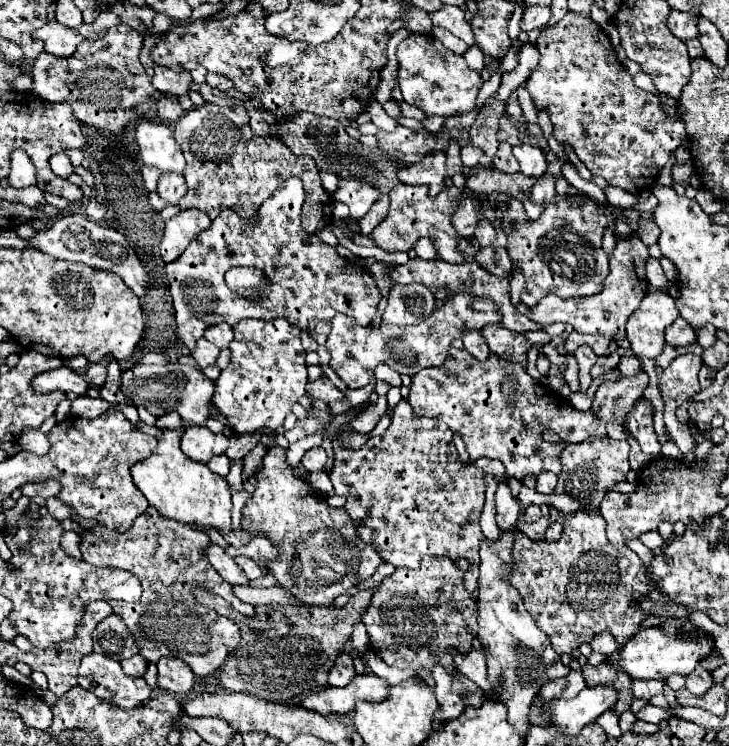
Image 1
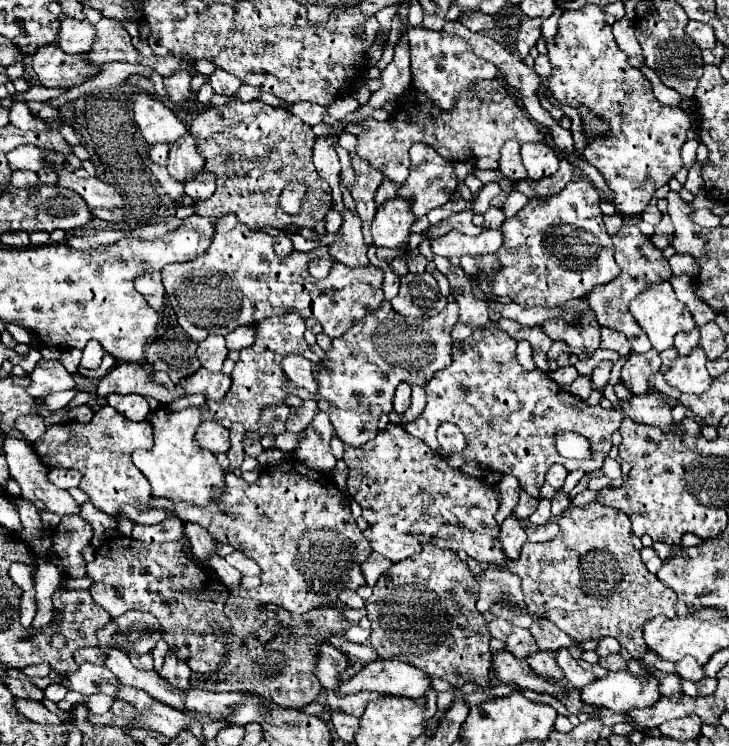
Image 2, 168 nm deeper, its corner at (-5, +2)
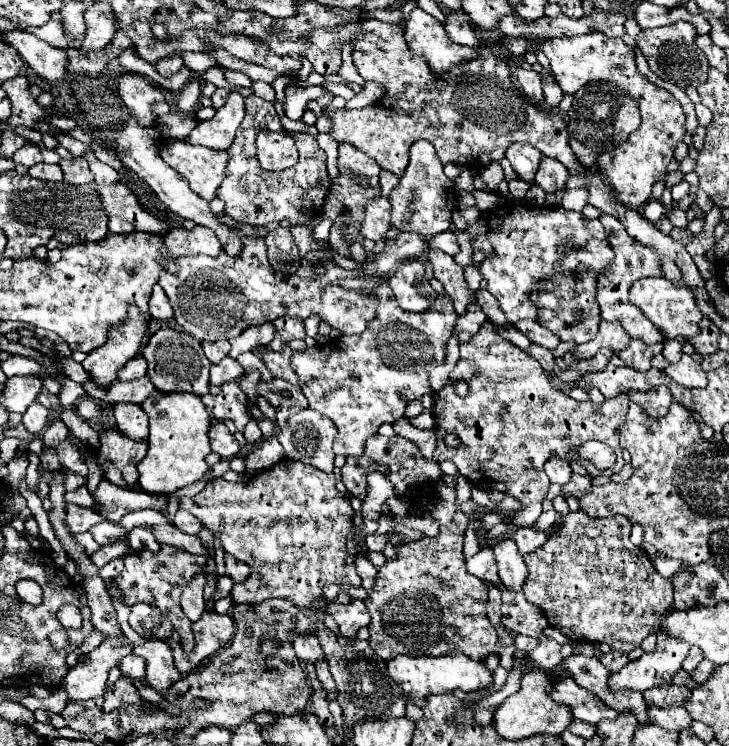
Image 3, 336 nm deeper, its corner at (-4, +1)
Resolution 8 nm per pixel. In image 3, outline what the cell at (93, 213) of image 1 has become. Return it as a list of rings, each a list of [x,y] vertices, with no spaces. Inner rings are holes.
[[[110,216],[108,228],[110,228],[110,232],[116,232],[116,234],[128,234],[134,230],[134,226],[130,222],[126,222],[122,218],[114,218],[114,216]]]

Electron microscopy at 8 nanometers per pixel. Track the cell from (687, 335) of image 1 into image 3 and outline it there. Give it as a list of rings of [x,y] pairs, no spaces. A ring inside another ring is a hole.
[[[666,338],[662,344],[662,356],[668,360],[668,362],[678,362],[682,358],[682,344],[684,344],[686,338]]]

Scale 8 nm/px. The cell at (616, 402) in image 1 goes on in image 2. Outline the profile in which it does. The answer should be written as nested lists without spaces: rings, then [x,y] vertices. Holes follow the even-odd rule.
[[[655,349],[643,353],[631,353],[631,359],[623,365],[621,371],[621,383],[625,387],[629,387],[629,391],[633,395],[641,393],[641,391],[649,391],[649,383],[651,383],[651,375],[655,375],[661,367],[661,359],[659,353]]]

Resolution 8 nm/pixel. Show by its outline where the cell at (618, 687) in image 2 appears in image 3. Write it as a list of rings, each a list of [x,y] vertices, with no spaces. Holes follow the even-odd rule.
[[[660,624],[656,628],[656,650],[642,654],[638,660],[628,662],[620,672],[612,674],[608,686],[612,690],[636,690],[644,692],[648,688],[658,688],[672,684],[672,676],[682,668],[688,656],[688,642],[682,638],[664,638],[660,634]]]

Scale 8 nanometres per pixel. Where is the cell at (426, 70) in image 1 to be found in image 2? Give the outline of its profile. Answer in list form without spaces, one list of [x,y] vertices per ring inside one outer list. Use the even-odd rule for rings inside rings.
[[[421,25],[409,27],[409,45],[411,45],[411,89],[431,99],[431,103],[443,111],[449,111],[457,97],[483,79],[495,79],[497,67],[485,59],[473,55],[469,43],[461,37],[447,35],[443,31],[431,31]]]

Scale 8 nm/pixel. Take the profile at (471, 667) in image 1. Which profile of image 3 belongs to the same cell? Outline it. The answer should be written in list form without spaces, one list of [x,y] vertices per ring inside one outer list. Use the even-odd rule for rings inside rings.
[[[560,678],[560,682],[556,682],[552,688],[552,698],[568,704],[574,718],[580,718],[588,724],[598,724],[604,718],[612,720],[618,716],[616,710],[606,706],[596,694],[580,688],[572,678]]]

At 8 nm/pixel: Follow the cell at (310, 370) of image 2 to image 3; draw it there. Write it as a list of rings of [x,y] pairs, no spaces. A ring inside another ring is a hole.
[[[288,346],[284,350],[280,350],[280,352],[276,352],[276,350],[272,352],[270,348],[262,350],[262,362],[270,370],[270,374],[274,378],[284,378],[286,382],[296,384],[296,374],[290,368],[290,356],[292,356],[292,350]]]

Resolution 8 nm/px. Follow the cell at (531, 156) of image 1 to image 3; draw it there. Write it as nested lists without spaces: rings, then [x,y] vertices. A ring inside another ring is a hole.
[[[542,158],[534,182],[538,186],[542,186],[542,190],[546,194],[564,190],[566,188],[566,180],[568,180],[568,170],[564,170],[564,166],[560,162],[554,162],[552,158]]]

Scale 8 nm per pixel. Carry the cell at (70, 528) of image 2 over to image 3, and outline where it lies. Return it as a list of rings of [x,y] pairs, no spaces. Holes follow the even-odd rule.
[[[102,520],[100,524],[96,524],[92,530],[92,536],[96,538],[96,542],[100,546],[106,546],[106,544],[118,544],[118,542],[124,542],[128,538],[126,530],[120,526],[120,524],[112,524],[108,520]]]

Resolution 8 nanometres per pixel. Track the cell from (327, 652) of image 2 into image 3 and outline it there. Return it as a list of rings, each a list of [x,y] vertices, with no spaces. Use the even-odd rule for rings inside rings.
[[[296,634],[292,640],[294,652],[302,662],[314,662],[322,656],[322,648],[314,634]]]

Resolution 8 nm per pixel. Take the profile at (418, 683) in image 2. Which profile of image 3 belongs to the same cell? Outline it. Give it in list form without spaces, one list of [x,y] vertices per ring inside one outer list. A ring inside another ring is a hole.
[[[452,650],[444,656],[430,658],[430,656],[396,656],[386,662],[388,664],[388,676],[402,686],[406,694],[410,694],[416,700],[424,700],[428,694],[446,694],[446,692],[476,692],[490,688],[494,678],[488,670],[484,660],[472,660],[470,656]]]

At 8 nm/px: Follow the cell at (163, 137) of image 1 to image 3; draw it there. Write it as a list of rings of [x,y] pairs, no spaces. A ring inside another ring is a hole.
[[[126,72],[118,78],[118,96],[142,126],[154,124],[156,118],[152,114],[152,104],[164,100],[164,94],[158,86],[154,86],[146,76],[134,72]]]

